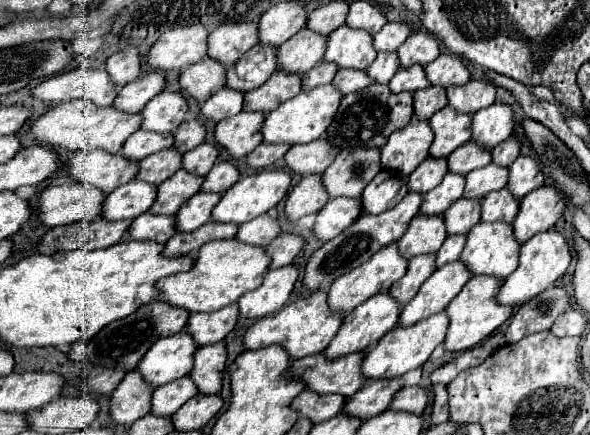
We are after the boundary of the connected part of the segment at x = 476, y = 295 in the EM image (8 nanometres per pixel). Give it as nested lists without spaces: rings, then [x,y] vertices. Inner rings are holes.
[[[478,276],[478,280],[470,278],[468,284],[460,290],[460,294],[448,304],[448,308],[444,312],[450,318],[450,322],[448,322],[448,334],[446,334],[446,338],[442,342],[444,348],[446,348],[446,352],[464,352],[464,350],[476,346],[478,342],[482,342],[484,338],[488,338],[496,328],[500,328],[510,318],[512,308],[506,308],[502,304],[494,304],[494,292],[498,292],[498,284],[502,284],[502,282],[490,280],[490,276]]]

